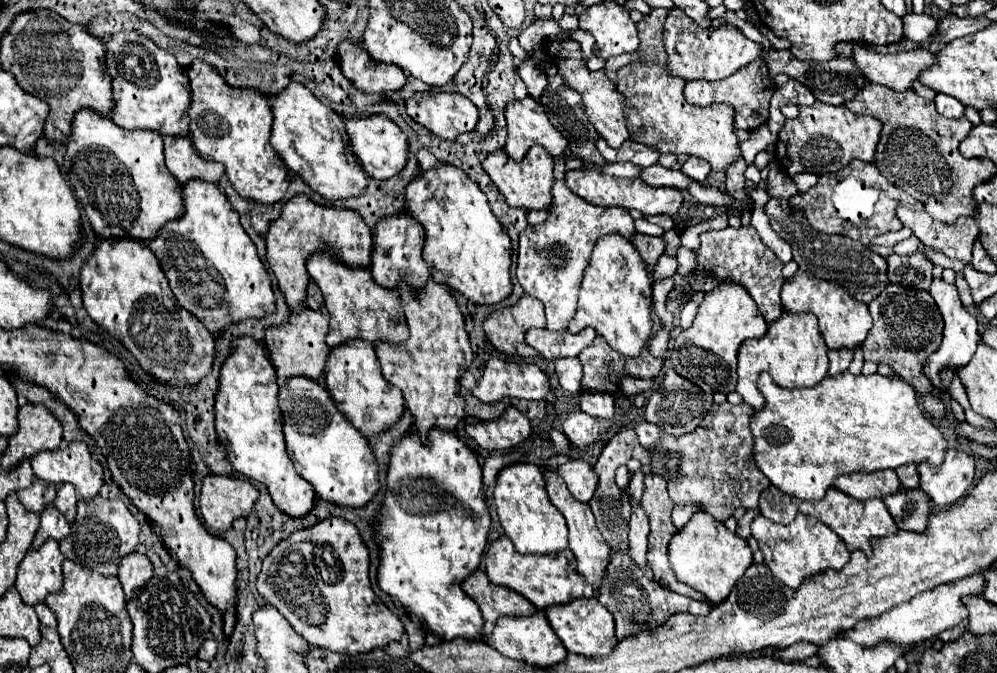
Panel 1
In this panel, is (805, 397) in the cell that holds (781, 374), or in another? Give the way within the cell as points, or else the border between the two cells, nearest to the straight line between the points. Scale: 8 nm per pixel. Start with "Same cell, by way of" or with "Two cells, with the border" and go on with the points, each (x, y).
Two cells, with the border (764, 396), (757, 385), (759, 377), (764, 372), (771, 376), (774, 384), (777, 384), (780, 388), (789, 389), (814, 387), (825, 378)

